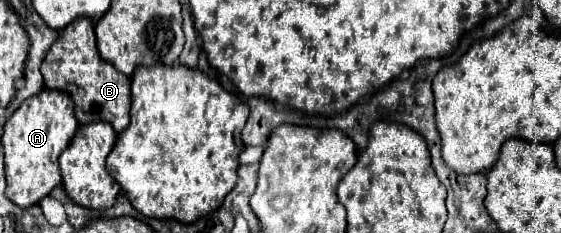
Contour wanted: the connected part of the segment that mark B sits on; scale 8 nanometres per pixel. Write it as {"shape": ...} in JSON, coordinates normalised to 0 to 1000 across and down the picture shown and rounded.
{"shape":[[[135,77],[128,103],[121,103],[121,112],[107,137],[107,172],[100,172],[100,189],[93,189],[86,240],[78,249],[75,326],[78,326],[82,378],[111,386],[111,395],[121,395],[121,403],[128,412],[135,515],[139,515],[143,532],[193,524],[193,532],[200,532],[200,549],[203,549],[210,575],[228,549],[228,532],[232,532],[232,335],[221,326],[214,300],[207,300],[200,275],[193,275],[189,258],[178,249],[175,206],[171,206],[168,94],[164,94],[160,77]]]}

